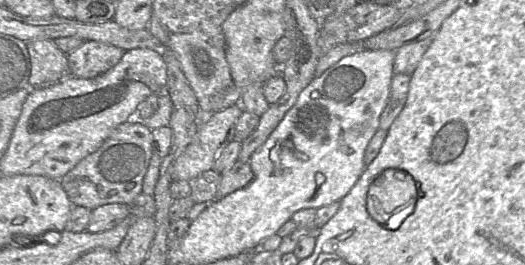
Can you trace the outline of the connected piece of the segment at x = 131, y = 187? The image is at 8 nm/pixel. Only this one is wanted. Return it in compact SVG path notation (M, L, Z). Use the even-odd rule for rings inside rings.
M160 94L156 112L147 119L139 116L138 109L128 121L118 125L94 153L82 159L59 181L73 206L89 210L106 204L134 205L142 193L143 179L152 154L152 130L169 126L174 104L168 94Z

